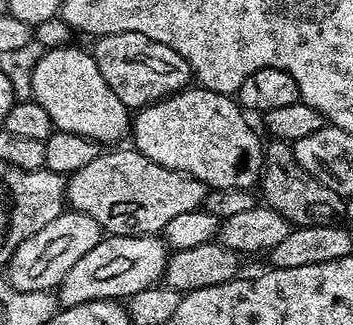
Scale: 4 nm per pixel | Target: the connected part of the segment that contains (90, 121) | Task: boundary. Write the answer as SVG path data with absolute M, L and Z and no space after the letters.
M59 46L56 50L47 48L36 62L32 72L31 98L45 112L49 112L49 120L56 131L64 130L88 142L119 144L123 137L128 137L133 126L133 114L117 96L113 96L113 88L105 84L105 76L101 76L101 68L97 68L94 53L78 50L75 46Z

